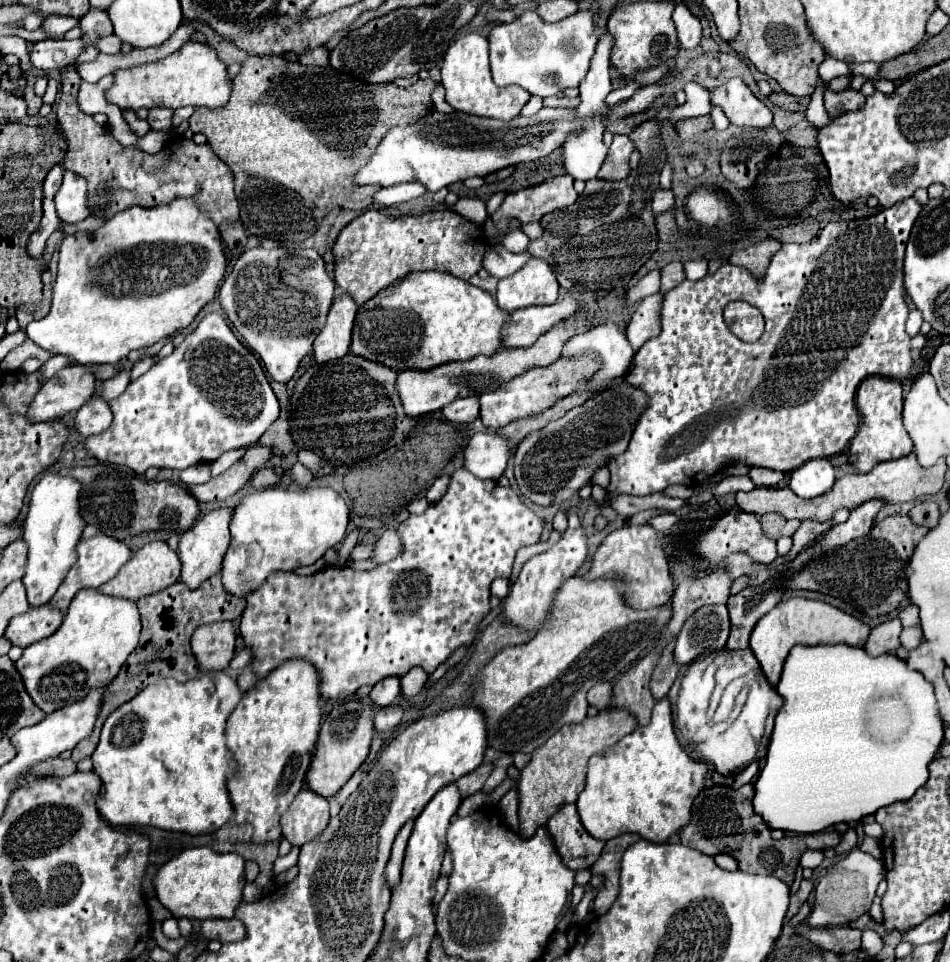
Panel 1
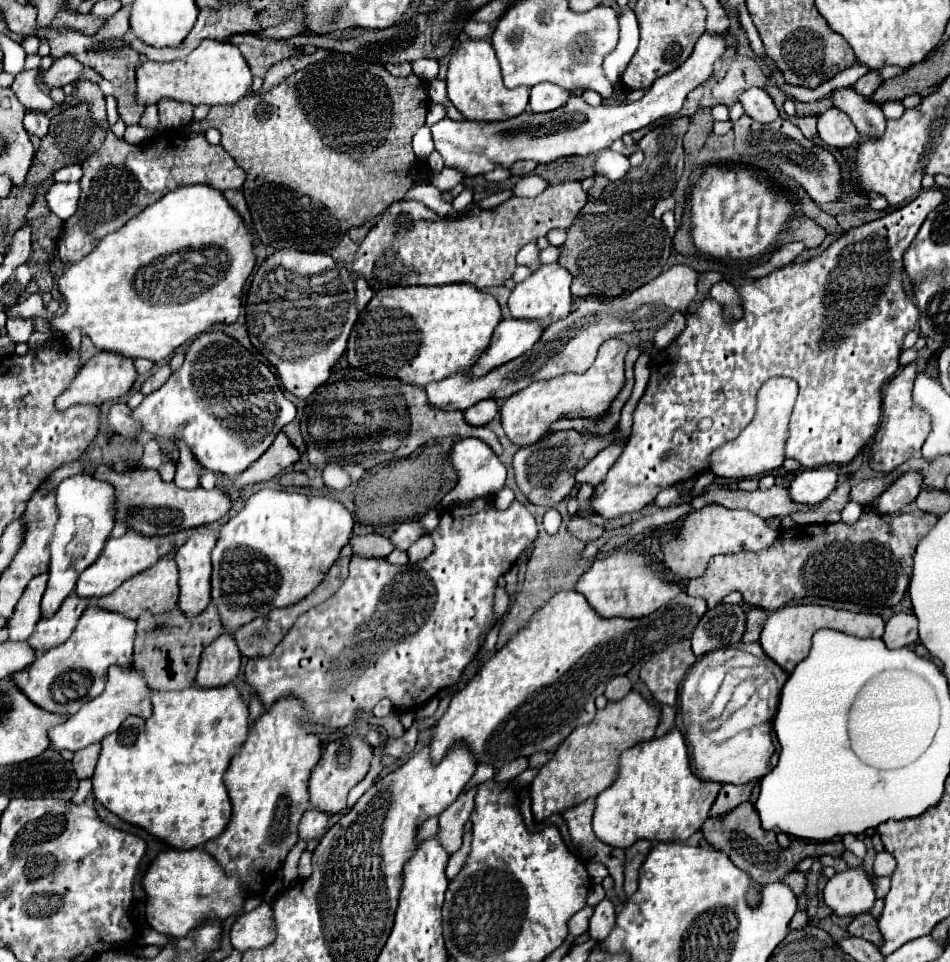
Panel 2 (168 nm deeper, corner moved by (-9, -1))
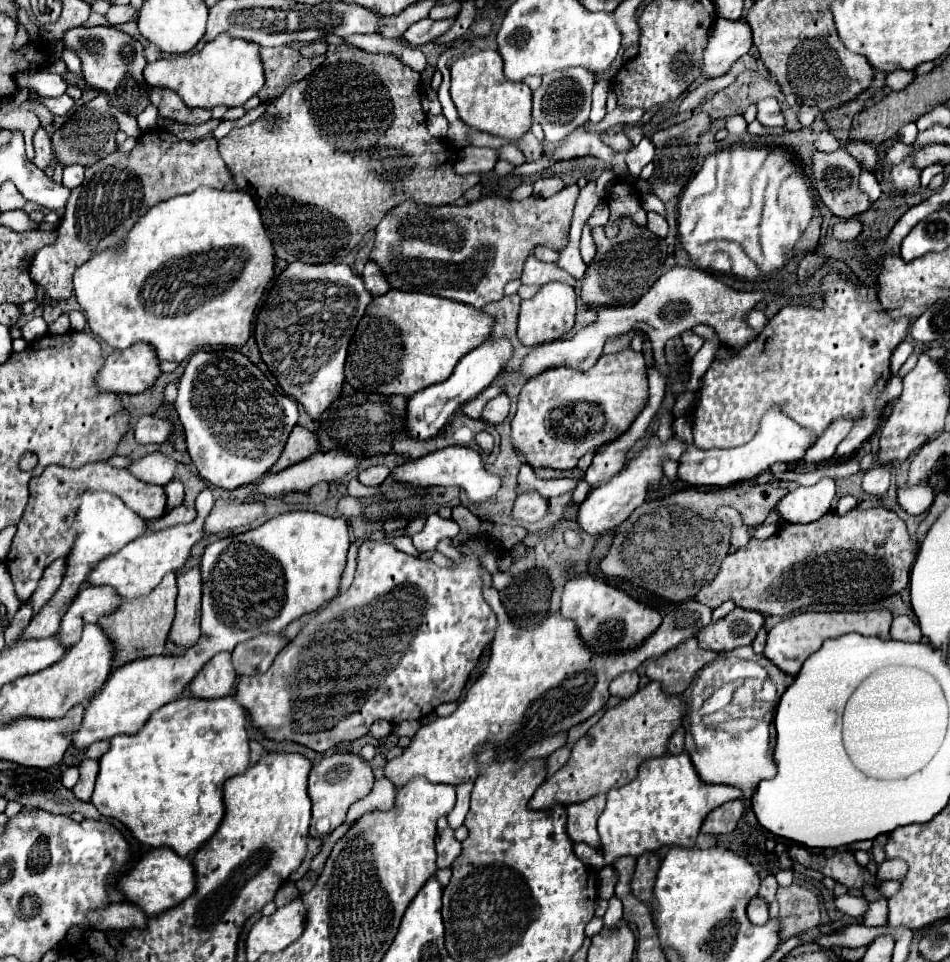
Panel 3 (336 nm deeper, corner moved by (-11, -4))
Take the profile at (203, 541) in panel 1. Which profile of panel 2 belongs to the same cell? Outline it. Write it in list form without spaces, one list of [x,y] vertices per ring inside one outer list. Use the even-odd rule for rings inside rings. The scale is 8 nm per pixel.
[[[197,533],[177,549],[179,567],[179,609],[185,617],[195,617],[211,601],[211,549],[217,533]]]

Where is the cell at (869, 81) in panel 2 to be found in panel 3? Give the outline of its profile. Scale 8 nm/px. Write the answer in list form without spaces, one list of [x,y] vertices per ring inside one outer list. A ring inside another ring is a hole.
[[[897,70],[897,72],[891,72],[885,76],[885,86],[891,88],[891,90],[903,90],[911,80],[913,80],[913,72],[907,72],[907,70]]]

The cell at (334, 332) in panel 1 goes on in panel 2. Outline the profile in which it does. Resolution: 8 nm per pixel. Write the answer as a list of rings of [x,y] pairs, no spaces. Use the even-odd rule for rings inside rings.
[[[359,277],[359,279],[355,281],[355,289],[357,289],[357,309],[361,311],[361,309],[371,301],[373,291],[371,291],[371,287],[367,285],[367,281],[365,281],[363,277]]]

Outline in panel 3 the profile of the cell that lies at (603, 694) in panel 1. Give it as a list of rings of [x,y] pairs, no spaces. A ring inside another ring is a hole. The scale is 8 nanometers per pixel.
[[[625,672],[611,682],[609,692],[611,692],[611,696],[617,696],[617,698],[629,698],[637,692],[637,686],[639,686],[637,672]]]

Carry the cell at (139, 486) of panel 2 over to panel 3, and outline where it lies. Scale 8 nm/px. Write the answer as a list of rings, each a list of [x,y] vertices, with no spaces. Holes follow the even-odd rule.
[[[217,498],[205,524],[203,530],[207,534],[219,534],[223,530],[231,530],[231,528],[239,528],[239,526],[247,526],[251,524],[257,516],[263,514],[263,504],[259,502],[237,502],[237,500],[223,500]]]

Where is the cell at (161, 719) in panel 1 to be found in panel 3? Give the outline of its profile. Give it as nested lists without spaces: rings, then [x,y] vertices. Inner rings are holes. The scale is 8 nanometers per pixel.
[[[223,696],[223,698],[213,698],[213,700],[177,698],[169,704],[165,704],[161,710],[157,710],[149,718],[145,728],[139,730],[137,734],[133,734],[133,736],[113,736],[109,740],[109,750],[99,758],[99,776],[97,776],[97,782],[95,782],[95,792],[91,796],[91,802],[95,800],[95,806],[99,808],[99,812],[103,816],[117,818],[119,822],[123,822],[141,844],[151,846],[151,848],[169,846],[181,858],[191,858],[197,852],[197,848],[201,848],[217,832],[217,828],[219,828],[219,824],[225,816],[225,804],[223,804],[223,784],[225,784],[225,780],[235,776],[235,774],[243,774],[247,766],[249,766],[249,738],[247,738],[247,730],[245,730],[245,708],[233,696]]]

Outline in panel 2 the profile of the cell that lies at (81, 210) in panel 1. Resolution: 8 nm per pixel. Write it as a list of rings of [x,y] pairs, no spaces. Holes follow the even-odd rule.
[[[53,183],[45,193],[45,201],[49,209],[65,221],[75,213],[75,207],[79,203],[79,193],[81,193],[79,183]]]

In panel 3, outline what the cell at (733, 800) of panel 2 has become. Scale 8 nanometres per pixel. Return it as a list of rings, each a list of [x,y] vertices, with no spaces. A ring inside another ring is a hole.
[[[743,800],[725,802],[723,806],[709,812],[709,816],[703,822],[701,832],[703,834],[727,834],[727,832],[733,832],[739,818],[741,818],[741,814],[743,814],[743,810],[745,810]]]

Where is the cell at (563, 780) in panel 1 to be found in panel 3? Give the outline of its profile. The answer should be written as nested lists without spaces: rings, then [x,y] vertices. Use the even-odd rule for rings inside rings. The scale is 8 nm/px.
[[[649,682],[645,688],[619,704],[607,710],[601,720],[591,726],[581,740],[577,740],[567,764],[535,790],[529,808],[549,810],[553,804],[569,806],[575,802],[585,802],[595,794],[605,794],[611,788],[625,786],[637,776],[637,768],[643,760],[657,758],[667,752],[667,742],[681,726],[681,718],[685,714],[681,696],[667,696],[659,682]]]

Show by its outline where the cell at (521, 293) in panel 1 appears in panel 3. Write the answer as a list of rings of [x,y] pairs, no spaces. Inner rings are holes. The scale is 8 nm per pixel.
[[[549,282],[539,288],[539,292],[521,302],[517,336],[525,346],[537,346],[541,342],[563,338],[575,324],[575,288],[565,282]]]

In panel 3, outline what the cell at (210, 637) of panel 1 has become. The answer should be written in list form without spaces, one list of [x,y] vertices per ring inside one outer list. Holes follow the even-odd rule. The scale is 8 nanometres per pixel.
[[[219,652],[213,656],[191,680],[191,694],[197,698],[219,698],[229,696],[235,686],[237,674],[231,664],[229,652]]]

